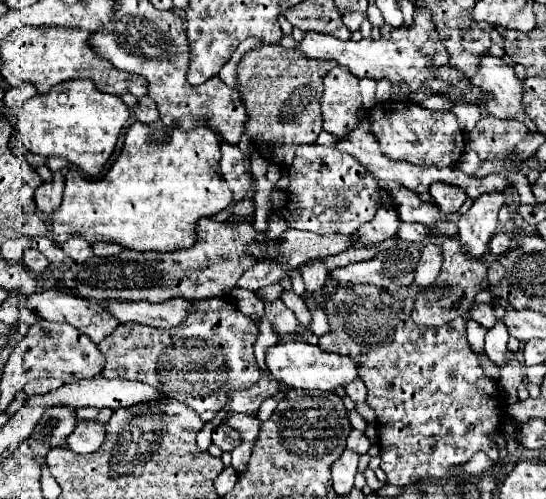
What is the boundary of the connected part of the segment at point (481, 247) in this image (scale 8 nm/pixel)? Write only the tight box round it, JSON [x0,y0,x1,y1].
[458,191,504,259]

